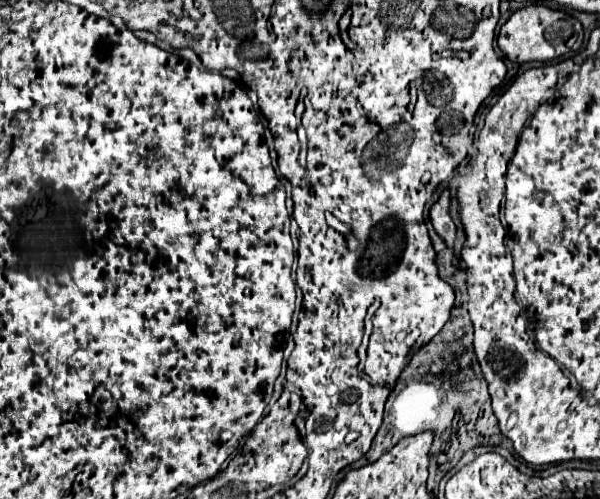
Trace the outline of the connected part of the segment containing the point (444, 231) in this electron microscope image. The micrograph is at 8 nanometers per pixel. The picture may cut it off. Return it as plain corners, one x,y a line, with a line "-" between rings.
443,191
439,199
433,203
429,211
429,221
433,223
435,231
443,237
445,245
451,249
455,243
455,223
449,217
449,191

